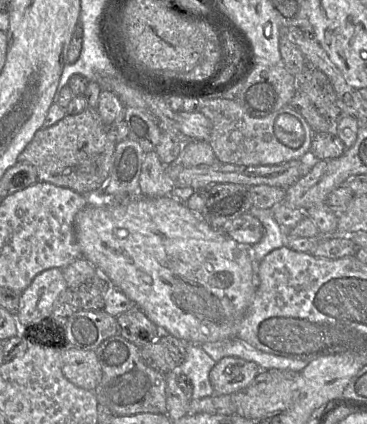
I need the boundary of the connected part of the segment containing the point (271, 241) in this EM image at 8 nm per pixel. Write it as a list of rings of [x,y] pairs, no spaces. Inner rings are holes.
[[[252,207],[248,214],[256,217],[264,228],[262,239],[250,247],[254,262],[258,264],[274,249],[287,245],[287,236],[285,236],[284,228],[273,218],[270,209]]]

